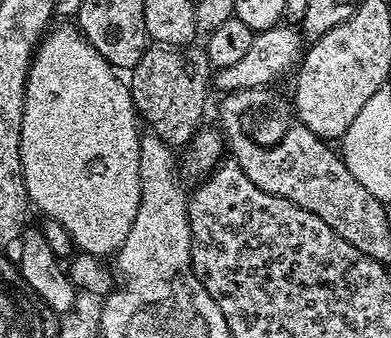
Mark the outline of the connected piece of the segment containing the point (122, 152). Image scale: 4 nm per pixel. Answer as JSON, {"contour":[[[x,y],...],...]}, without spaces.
{"contour":[[[69,22],[62,24],[65,25],[57,29],[54,27],[37,45],[33,63],[29,65],[29,77],[25,83],[25,109],[21,123],[21,173],[34,209],[38,208],[39,211],[46,212],[44,215],[48,219],[62,224],[80,251],[98,258],[109,258],[116,253],[127,238],[127,230],[131,230],[131,222],[135,222],[135,210],[139,210],[139,194],[141,193],[139,190],[139,142],[142,137],[142,133],[137,132],[139,117],[136,108],[133,107],[128,83],[122,77],[121,80],[117,77],[120,76],[118,69],[108,64],[103,54],[99,54],[99,50],[91,46],[91,42],[81,33],[80,28]]]}

